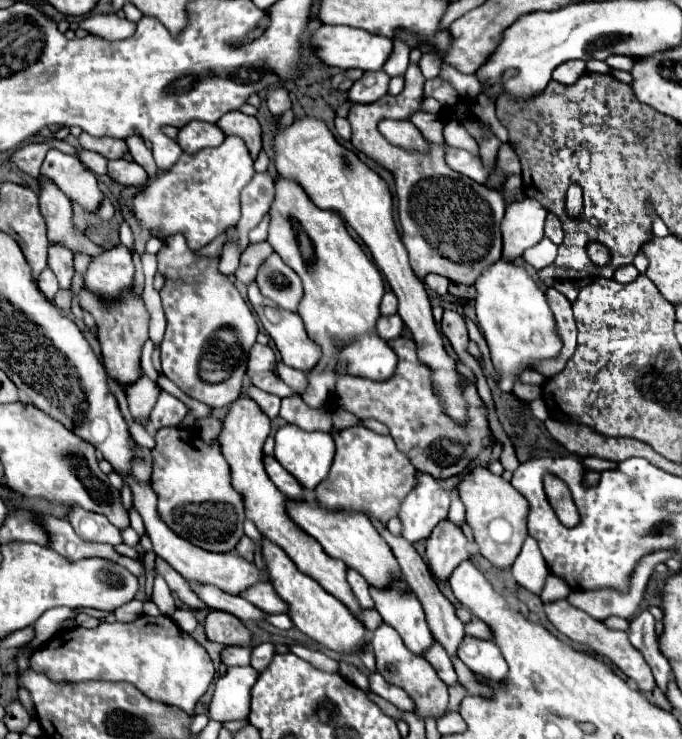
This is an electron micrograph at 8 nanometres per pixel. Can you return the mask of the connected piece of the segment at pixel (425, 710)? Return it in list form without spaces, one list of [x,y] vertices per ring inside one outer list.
[[[385,622],[371,634],[371,648],[375,652],[375,660],[377,660],[377,672],[381,676],[387,678],[387,682],[403,688],[417,704],[417,714],[421,718],[433,716],[439,718],[445,714],[447,710],[447,686],[439,680],[437,672],[431,668],[431,664],[423,658],[413,654],[401,640],[401,636],[397,634],[397,630],[393,630],[391,626],[387,626]]]

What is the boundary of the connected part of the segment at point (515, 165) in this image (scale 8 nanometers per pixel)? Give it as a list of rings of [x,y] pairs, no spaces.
[[[501,144],[499,148],[499,154],[497,154],[497,174],[491,176],[491,184],[493,186],[499,186],[503,176],[511,176],[511,174],[519,174],[521,172],[521,166],[519,166],[519,158],[515,154],[515,150],[511,148],[511,144]]]

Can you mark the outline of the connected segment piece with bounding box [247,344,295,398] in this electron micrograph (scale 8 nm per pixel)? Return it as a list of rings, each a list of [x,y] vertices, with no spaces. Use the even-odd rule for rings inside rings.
[[[253,344],[247,360],[247,376],[255,386],[259,386],[269,394],[275,394],[279,398],[293,396],[295,392],[275,374],[275,364],[277,364],[277,358],[269,346]]]

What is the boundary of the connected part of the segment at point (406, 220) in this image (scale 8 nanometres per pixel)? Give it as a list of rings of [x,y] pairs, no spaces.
[[[411,62],[405,74],[405,90],[399,96],[385,94],[375,104],[353,106],[347,118],[353,128],[351,144],[379,166],[389,170],[395,178],[401,242],[407,248],[413,272],[419,278],[435,272],[455,284],[471,286],[483,268],[501,258],[503,244],[499,224],[507,208],[503,194],[475,184],[471,178],[451,170],[445,162],[445,148],[441,144],[429,144],[427,152],[413,152],[391,144],[377,128],[381,120],[409,120],[411,114],[421,112],[423,82],[425,78],[419,66]]]

